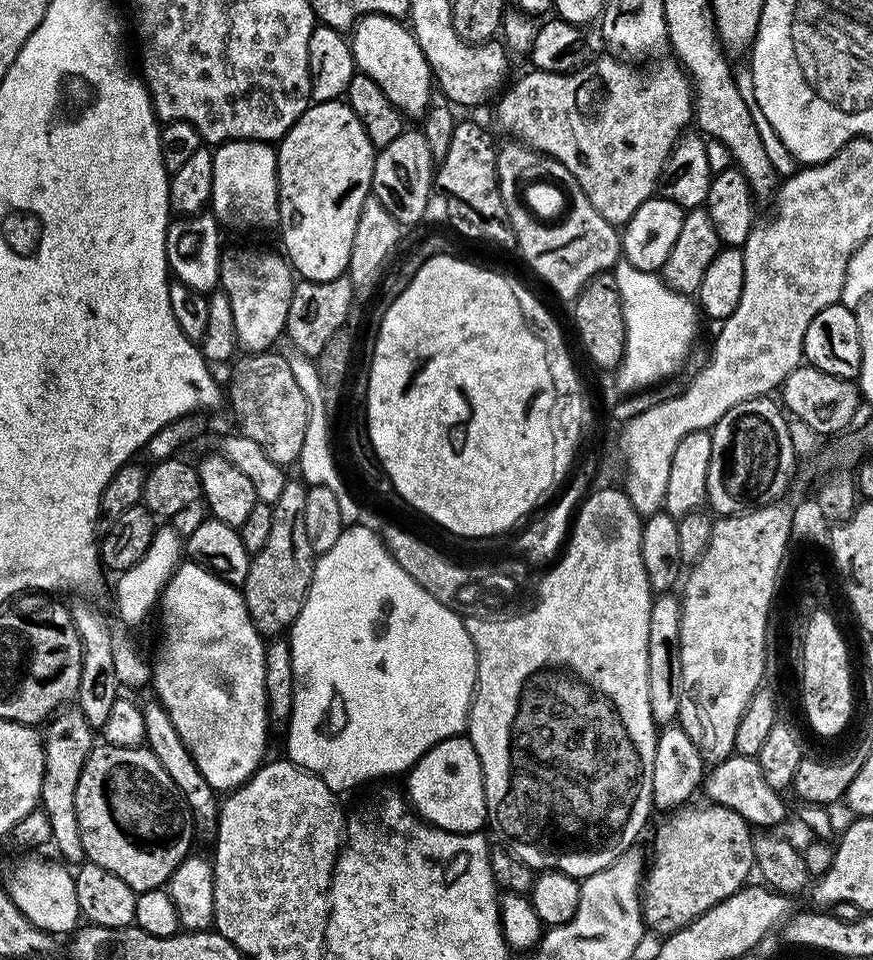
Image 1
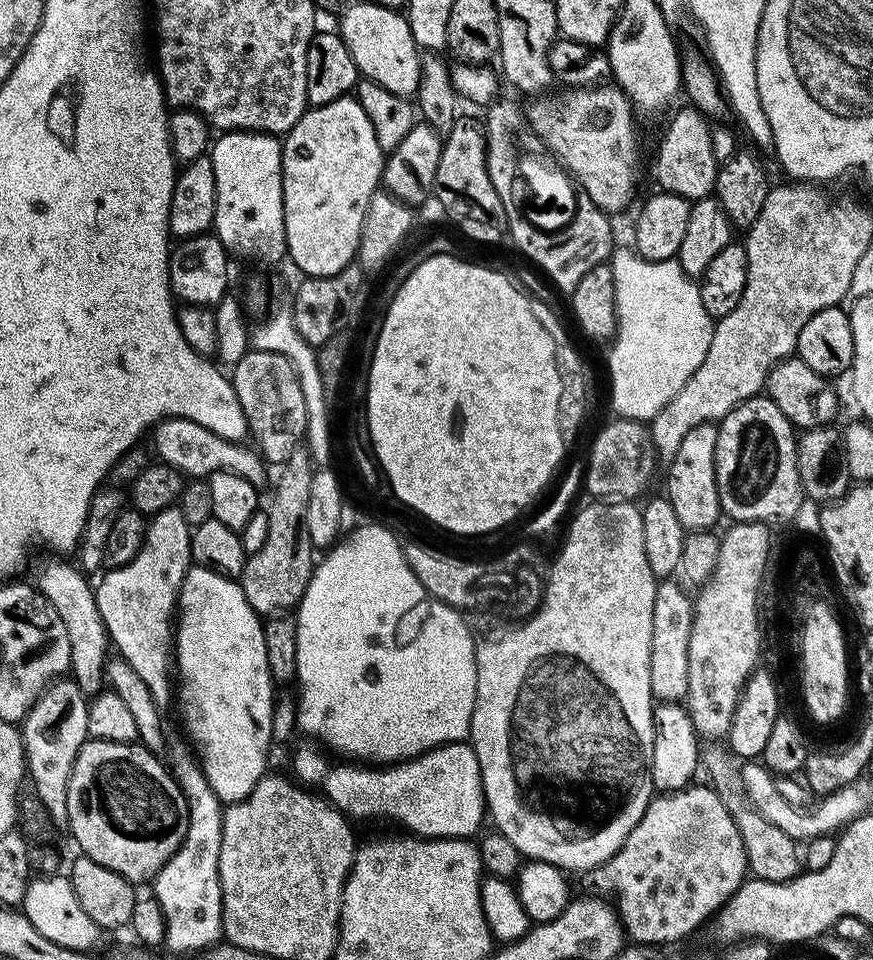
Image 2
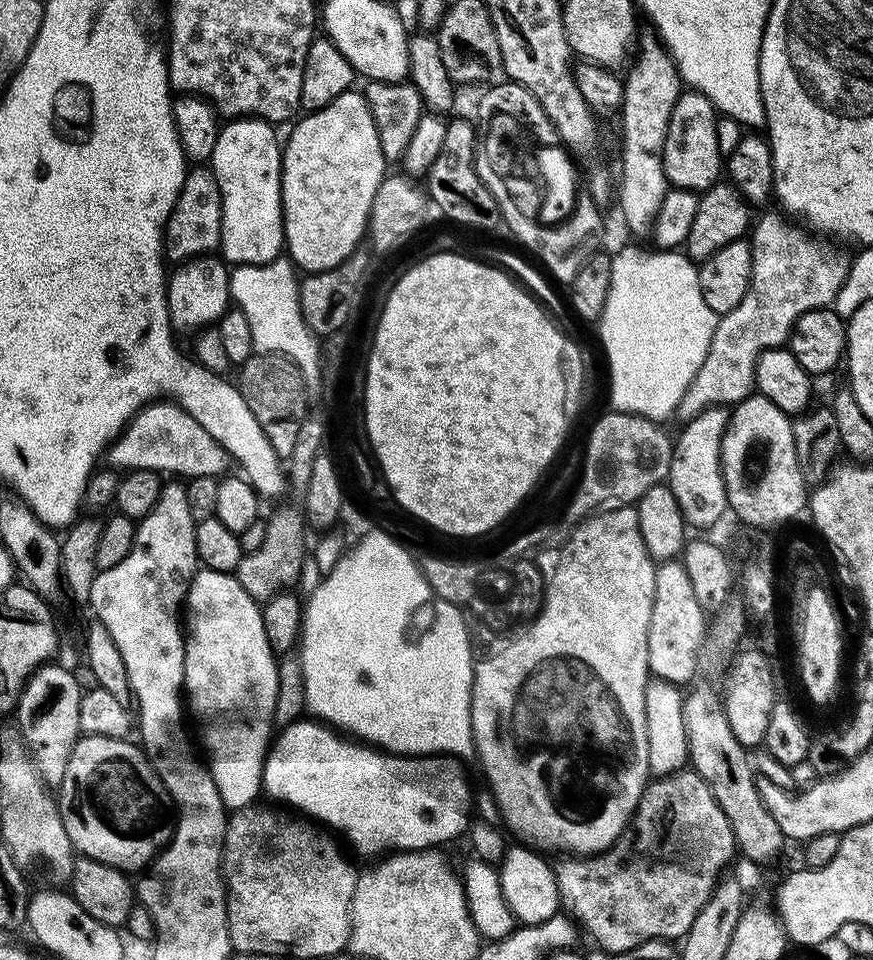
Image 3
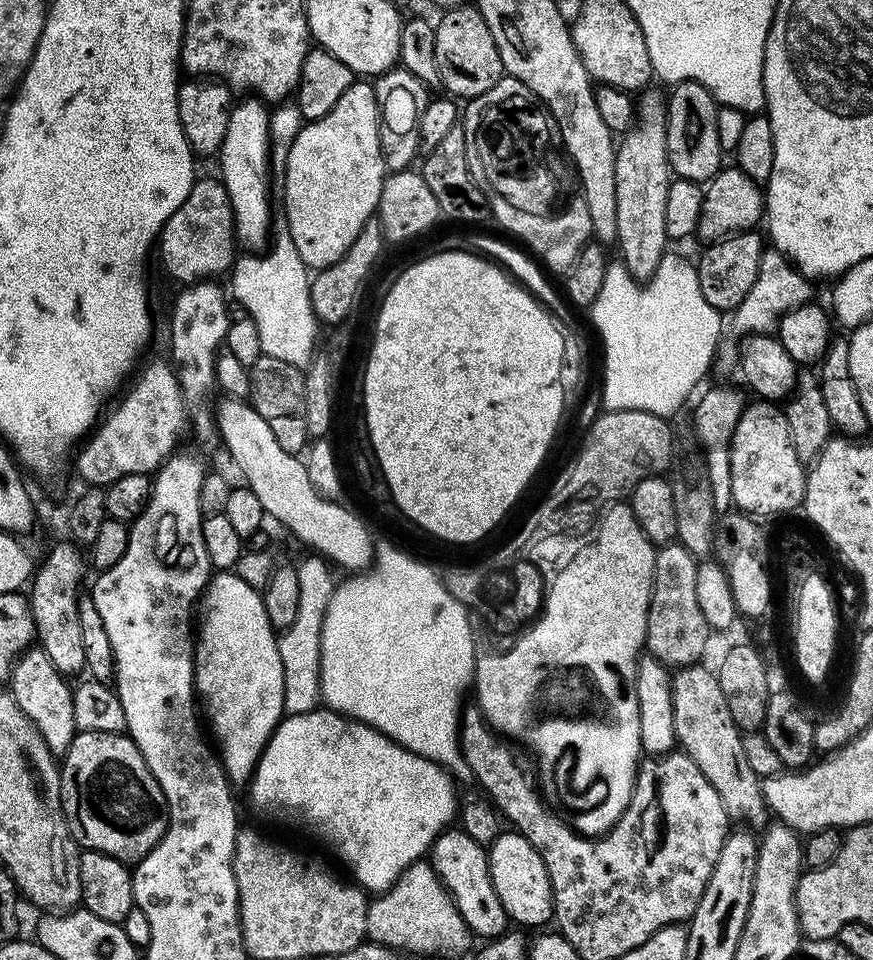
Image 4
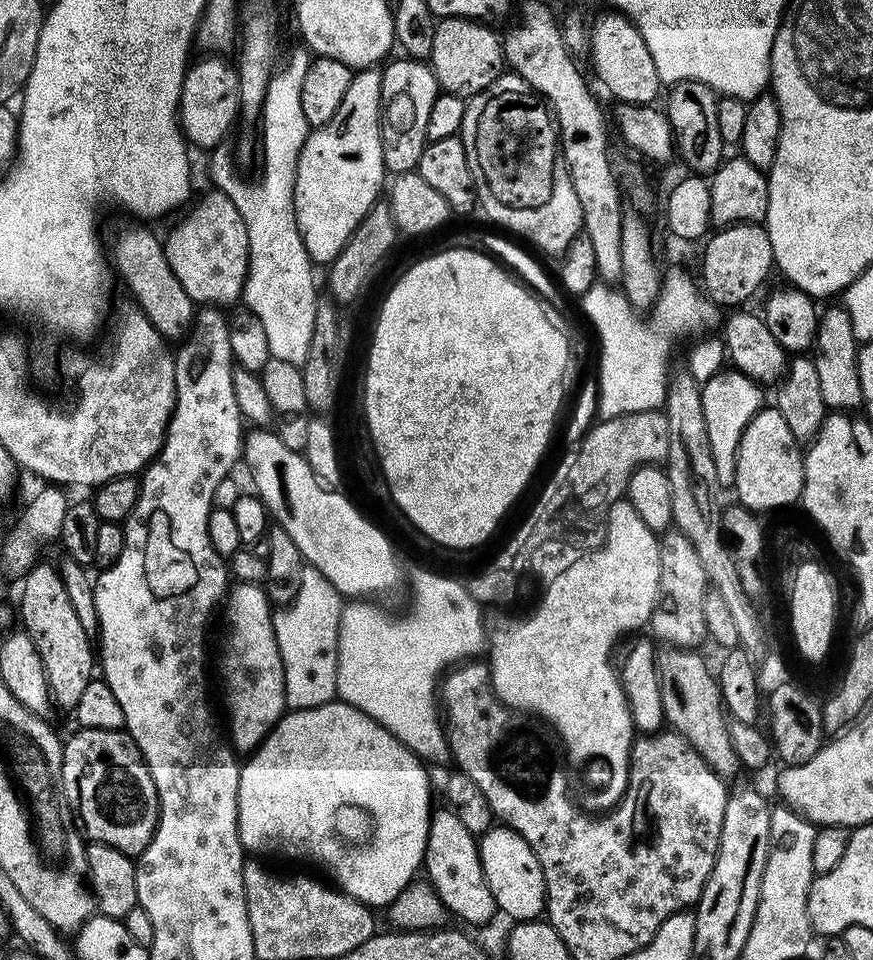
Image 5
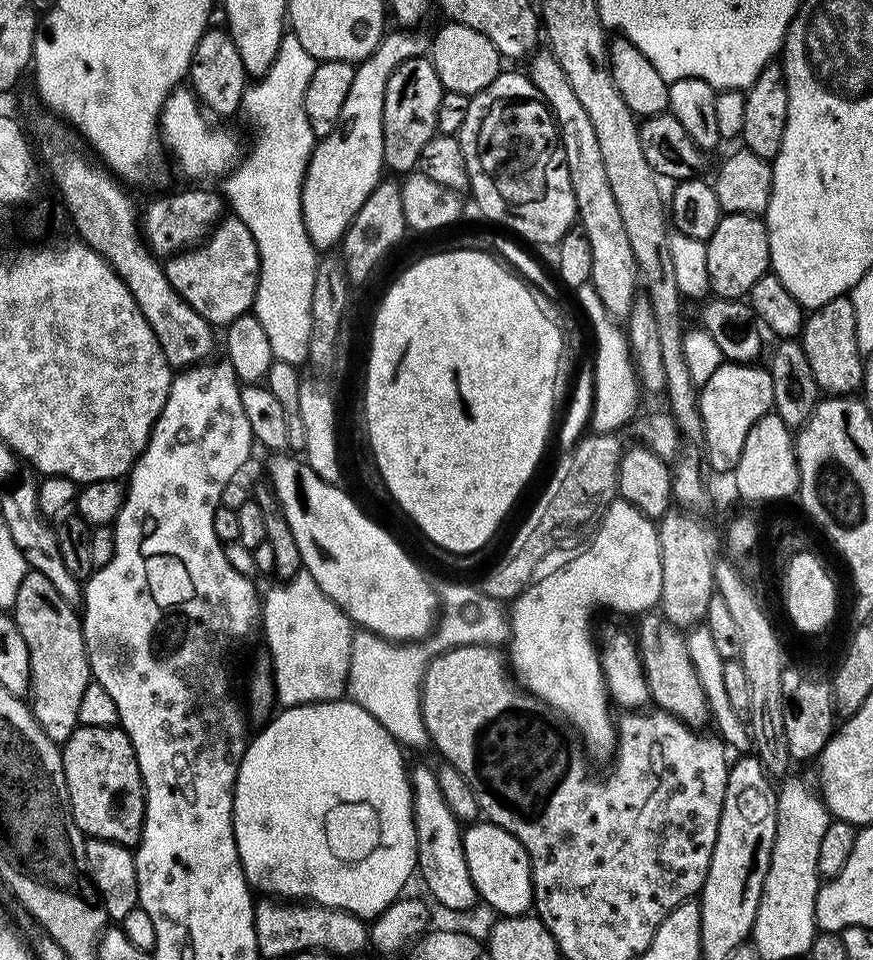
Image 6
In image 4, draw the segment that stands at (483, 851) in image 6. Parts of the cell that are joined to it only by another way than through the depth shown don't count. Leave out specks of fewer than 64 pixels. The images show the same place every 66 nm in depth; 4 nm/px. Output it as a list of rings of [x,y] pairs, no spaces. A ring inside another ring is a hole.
[[[515,830],[501,831],[499,838],[487,849],[488,869],[494,882],[494,890],[498,890],[498,902],[506,910],[509,921],[513,925],[525,924],[528,928],[539,929],[553,919],[552,887],[550,874],[546,874],[546,862],[542,862],[542,854],[534,850],[530,841]]]

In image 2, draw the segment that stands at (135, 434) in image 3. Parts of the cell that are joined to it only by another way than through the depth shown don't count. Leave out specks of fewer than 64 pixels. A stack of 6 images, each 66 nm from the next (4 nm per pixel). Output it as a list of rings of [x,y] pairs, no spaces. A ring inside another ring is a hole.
[[[179,418],[161,420],[151,436],[150,444],[159,463],[176,468],[185,477],[207,478],[215,472],[238,474],[238,478],[246,478],[246,482],[253,484],[257,490],[263,489],[263,484],[268,480],[269,465],[255,447],[247,448],[247,443],[222,438],[206,430],[206,426],[198,426],[198,422],[193,420]]]

